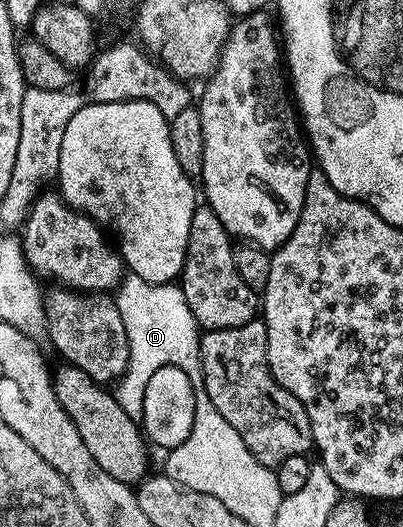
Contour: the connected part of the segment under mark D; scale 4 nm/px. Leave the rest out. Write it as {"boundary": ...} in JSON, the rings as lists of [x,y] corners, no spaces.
{"boundary":[[[133,275],[123,276],[117,290],[118,310],[124,319],[130,354],[126,374],[116,382],[116,396],[120,407],[132,418],[141,418],[144,407],[144,387],[148,379],[165,365],[180,367],[196,387],[202,385],[200,359],[200,326],[184,299],[181,284],[157,285]]]}

